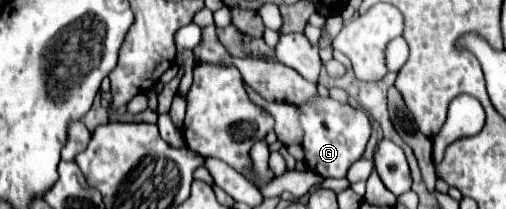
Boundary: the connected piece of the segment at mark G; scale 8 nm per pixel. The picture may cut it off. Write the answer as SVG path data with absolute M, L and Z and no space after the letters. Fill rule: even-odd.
M330 97L330 133L304 133L302 137L304 163L308 165L310 171L322 177L336 177L336 179L346 177L348 167L362 157L370 133L372 133L372 125L362 109L338 103Z

